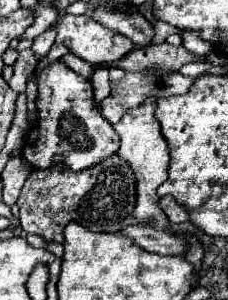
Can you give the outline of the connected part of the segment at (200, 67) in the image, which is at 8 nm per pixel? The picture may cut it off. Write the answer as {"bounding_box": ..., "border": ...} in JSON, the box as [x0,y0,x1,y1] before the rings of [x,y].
{"bounding_box":[180,62,212,78],"border":[[[190,62],[190,64],[186,64],[186,66],[180,68],[180,74],[190,76],[190,78],[196,78],[196,76],[204,74],[208,68],[212,68],[210,62]]]}

